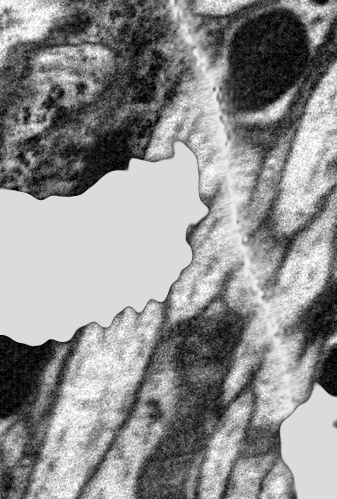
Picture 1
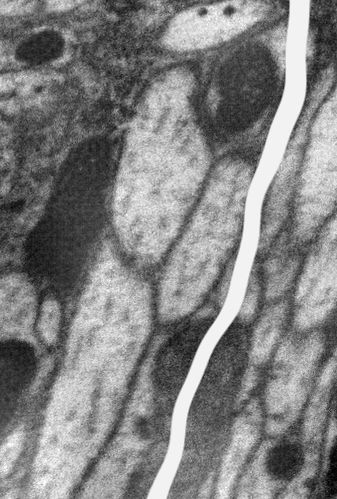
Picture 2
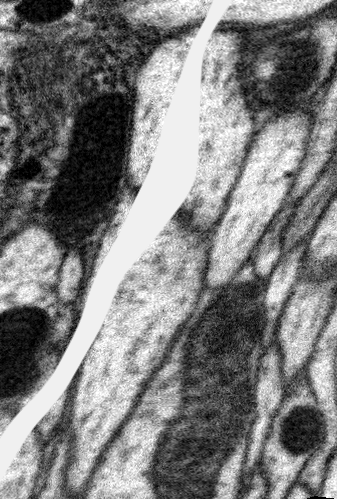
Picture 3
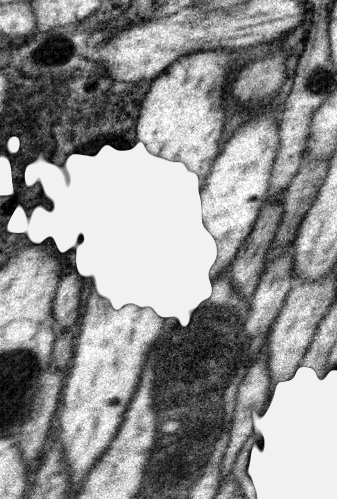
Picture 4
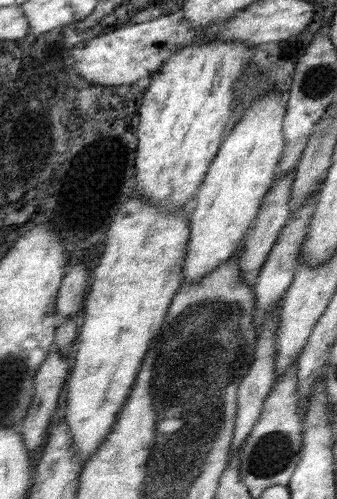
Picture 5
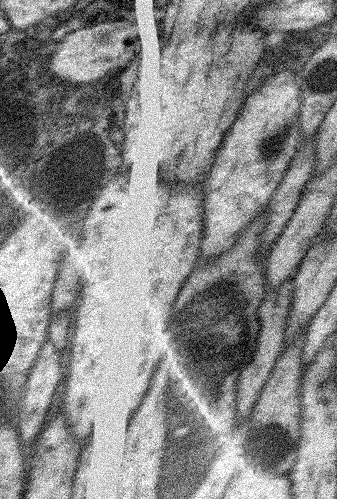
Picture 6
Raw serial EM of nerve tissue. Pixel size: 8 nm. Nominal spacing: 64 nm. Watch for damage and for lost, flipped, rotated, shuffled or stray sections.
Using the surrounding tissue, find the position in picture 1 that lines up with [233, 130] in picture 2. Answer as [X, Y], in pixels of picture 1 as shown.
[249, 101]

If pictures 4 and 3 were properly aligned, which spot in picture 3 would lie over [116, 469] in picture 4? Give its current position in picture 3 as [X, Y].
[131, 436]

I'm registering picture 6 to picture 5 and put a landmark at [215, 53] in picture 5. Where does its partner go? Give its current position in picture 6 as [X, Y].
[215, 46]

